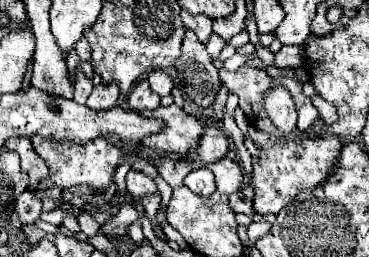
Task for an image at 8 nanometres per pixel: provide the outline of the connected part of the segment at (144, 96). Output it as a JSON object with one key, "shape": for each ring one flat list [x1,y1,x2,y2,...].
{"shape":[[140,80,128,96,132,110,156,110,160,106,160,96,150,88,148,80]]}

